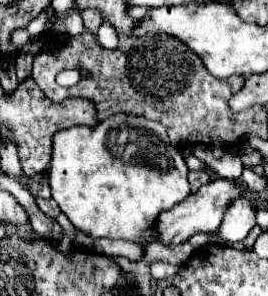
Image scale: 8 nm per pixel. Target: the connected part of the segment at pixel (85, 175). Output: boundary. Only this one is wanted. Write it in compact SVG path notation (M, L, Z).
M126 113L112 115L96 127L78 125L58 131L58 135L54 135L52 163L48 169L52 199L78 231L92 239L126 239L138 245L156 241L158 231L154 227L158 223L158 215L190 195L186 175L188 167L182 153L172 147L164 125Z

